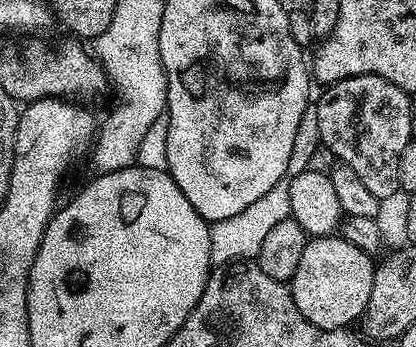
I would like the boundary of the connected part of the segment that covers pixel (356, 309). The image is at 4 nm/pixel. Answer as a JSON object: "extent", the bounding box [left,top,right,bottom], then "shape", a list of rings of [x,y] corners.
{"extent":[291,235,375,329],"shape":[[[339,235],[306,240],[303,256],[299,259],[299,267],[295,267],[295,275],[291,282],[291,292],[295,299],[295,307],[299,307],[299,315],[303,315],[307,323],[315,323],[315,327],[320,329],[344,329],[352,326],[352,321],[356,317],[358,320],[364,314],[367,299],[371,299],[374,268],[375,261],[370,254]]]}

